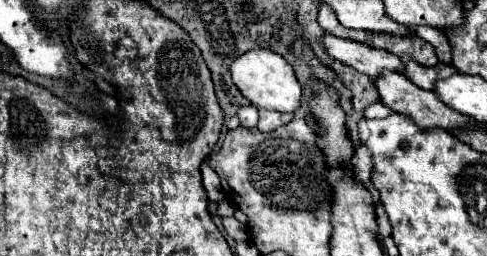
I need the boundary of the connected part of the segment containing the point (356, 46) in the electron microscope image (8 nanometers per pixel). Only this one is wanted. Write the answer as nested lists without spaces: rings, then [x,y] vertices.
[[[325,33],[323,45],[333,59],[337,59],[369,77],[377,77],[383,69],[391,69],[391,71],[403,69],[403,61],[397,59],[393,53],[383,51],[383,49],[373,49],[359,41],[349,41],[349,39],[341,39],[341,37],[333,37],[333,35]]]

